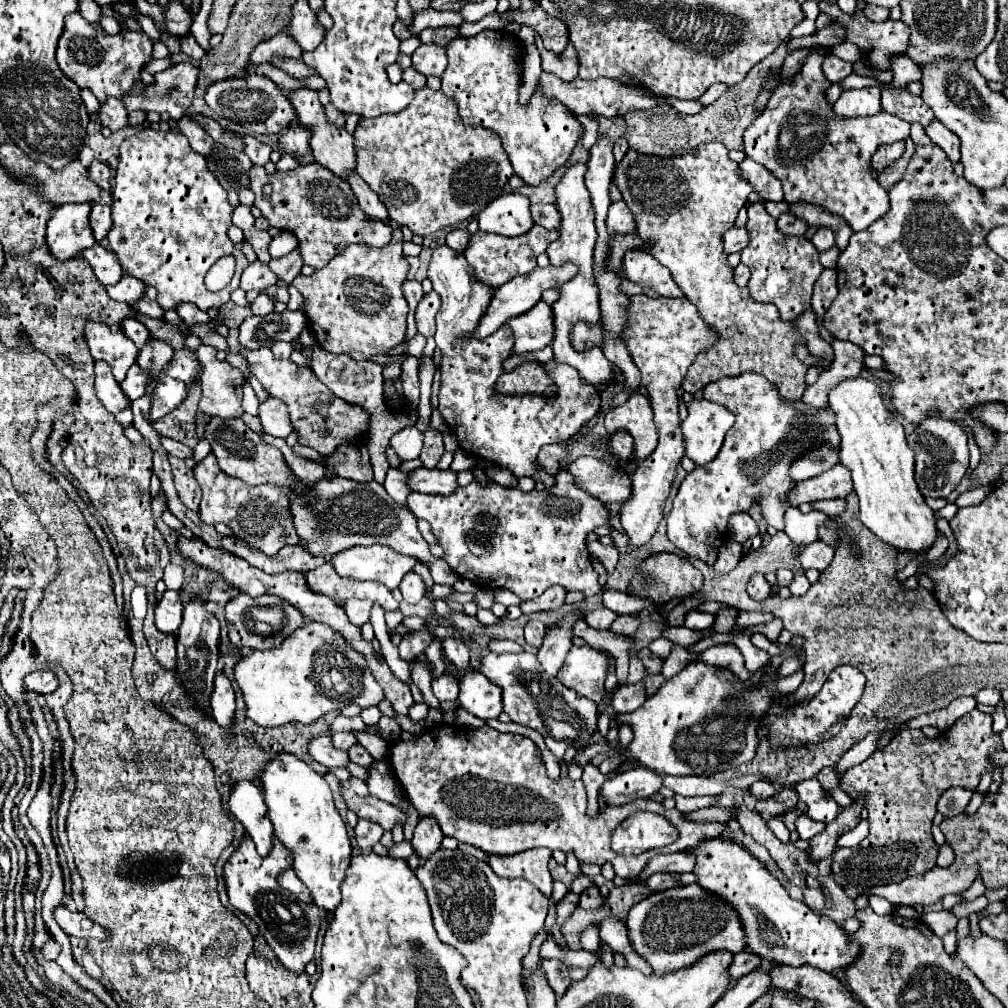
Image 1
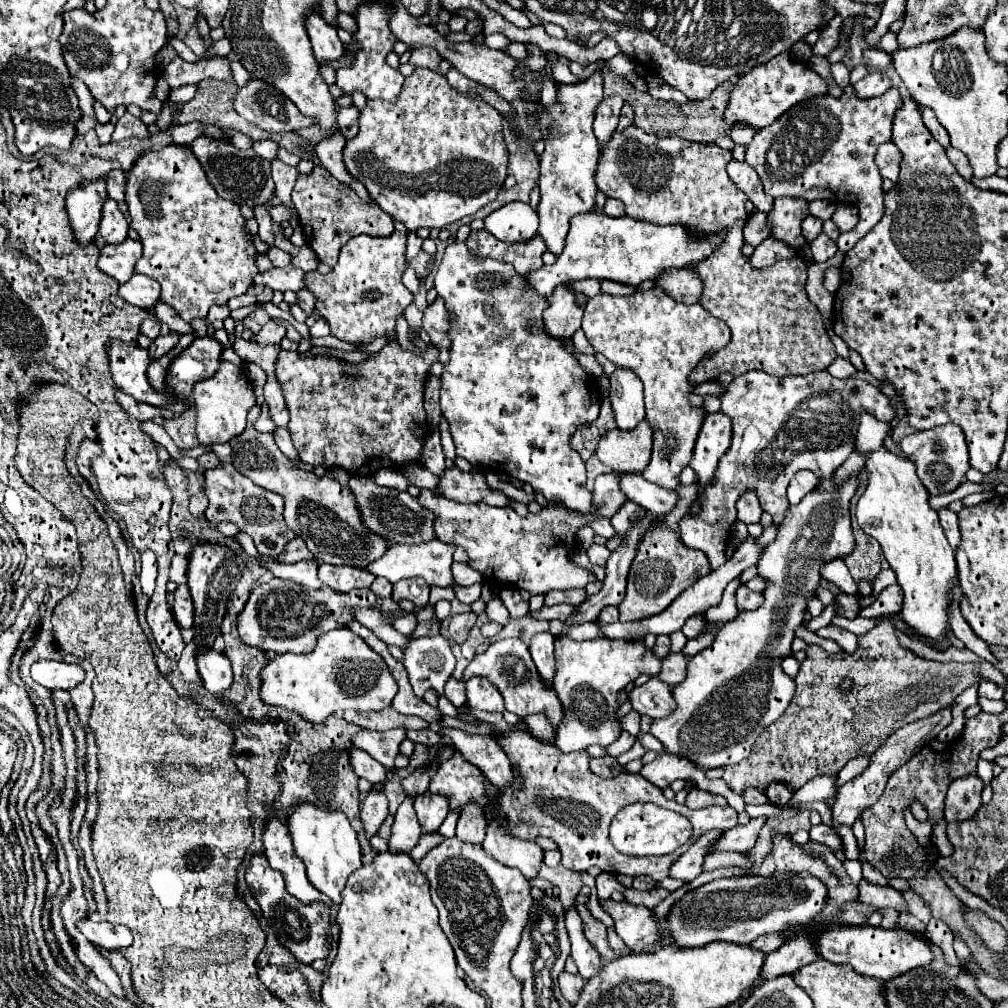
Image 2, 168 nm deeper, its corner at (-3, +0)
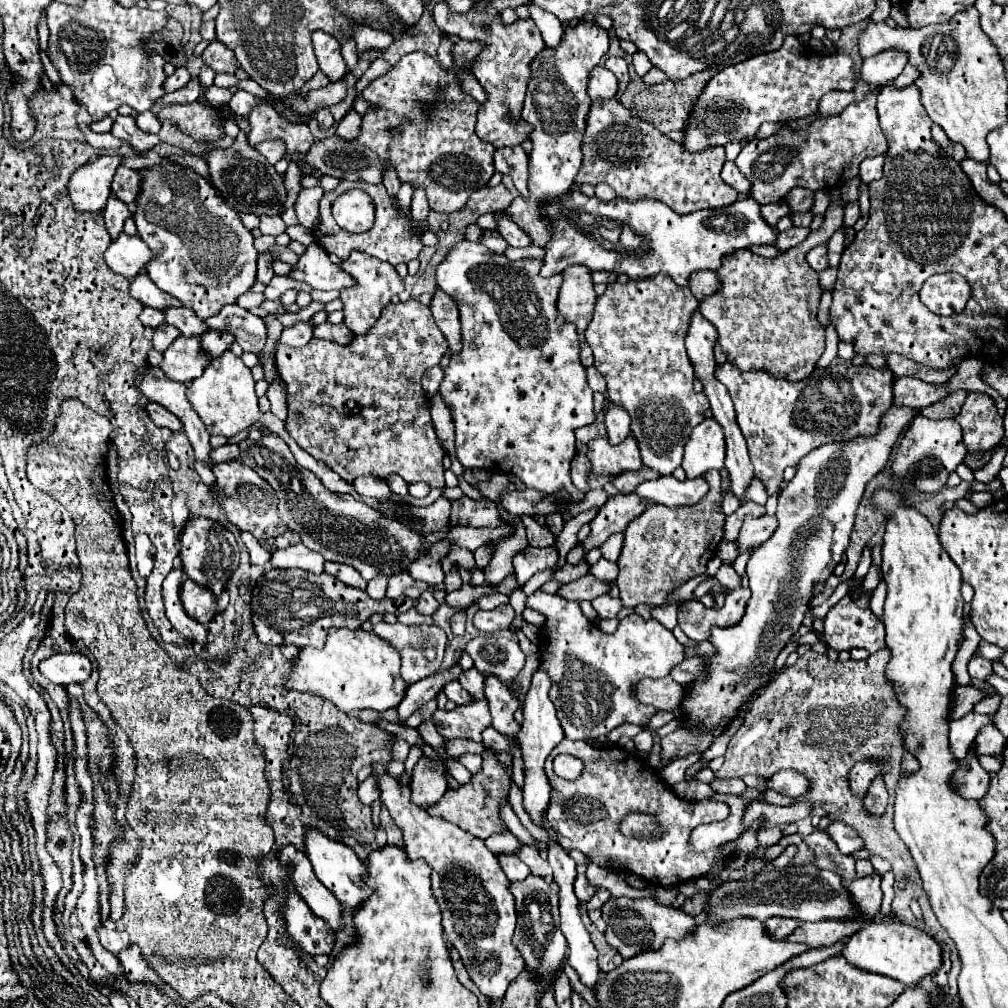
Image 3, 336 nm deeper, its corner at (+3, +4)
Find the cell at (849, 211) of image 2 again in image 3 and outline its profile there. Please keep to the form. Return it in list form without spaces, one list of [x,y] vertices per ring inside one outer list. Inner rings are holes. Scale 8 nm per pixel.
[[[858,202],[846,204],[846,206],[844,206],[844,226],[854,226],[858,218],[860,218],[860,208],[858,208]]]

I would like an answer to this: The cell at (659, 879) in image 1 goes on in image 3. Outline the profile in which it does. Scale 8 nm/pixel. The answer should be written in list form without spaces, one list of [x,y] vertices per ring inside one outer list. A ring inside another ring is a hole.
[[[748,788],[742,796],[720,793],[712,796],[711,799],[724,800],[730,806],[730,816],[726,818],[726,822],[710,822],[710,824],[702,824],[694,828],[690,834],[690,850],[700,854],[700,852],[714,850],[730,840],[736,840],[742,832],[742,814],[744,814],[746,804],[752,800],[758,800],[760,796],[762,792],[754,788]]]

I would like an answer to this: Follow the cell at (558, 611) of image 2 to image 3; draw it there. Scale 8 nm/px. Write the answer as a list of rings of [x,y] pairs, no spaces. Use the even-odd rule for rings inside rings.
[[[534,592],[528,596],[526,607],[548,618],[540,628],[540,666],[550,674],[550,700],[556,706],[556,716],[568,740],[606,736],[624,722],[638,726],[648,724],[656,710],[640,704],[630,690],[644,676],[668,676],[668,672],[684,660],[682,644],[670,630],[656,620],[630,614],[620,620],[614,634],[604,634],[594,622],[586,620],[578,602],[564,600],[558,594]]]

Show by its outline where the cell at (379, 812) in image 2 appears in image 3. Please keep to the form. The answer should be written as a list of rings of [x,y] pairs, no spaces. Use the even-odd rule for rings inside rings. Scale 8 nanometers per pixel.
[[[368,776],[360,786],[358,786],[358,798],[362,804],[372,806],[376,800],[380,800],[380,790],[378,790],[378,782],[376,776]]]

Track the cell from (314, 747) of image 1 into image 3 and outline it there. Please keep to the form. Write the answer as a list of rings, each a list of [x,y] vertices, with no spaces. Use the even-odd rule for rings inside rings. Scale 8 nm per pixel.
[[[378,772],[378,786],[382,792],[382,802],[388,808],[392,820],[398,824],[398,828],[404,832],[404,850],[410,860],[424,860],[432,868],[432,894],[440,906],[442,912],[442,926],[446,932],[446,938],[452,948],[458,950],[466,972],[470,974],[472,982],[480,988],[480,992],[490,1000],[502,1000],[510,982],[526,968],[522,956],[512,946],[512,934],[516,926],[516,908],[514,908],[514,896],[510,894],[510,880],[506,878],[498,858],[486,850],[484,840],[474,838],[472,834],[466,834],[456,824],[446,822],[442,818],[432,818],[428,812],[420,806],[414,806],[410,802],[410,788],[398,784],[396,778]]]

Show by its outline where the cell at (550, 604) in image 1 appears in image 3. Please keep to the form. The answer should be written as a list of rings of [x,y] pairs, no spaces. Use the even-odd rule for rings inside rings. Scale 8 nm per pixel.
[[[586,574],[576,582],[564,584],[558,590],[558,594],[562,594],[562,598],[570,598],[570,600],[578,600],[580,602],[580,600],[594,600],[596,596],[606,594],[608,588],[610,588],[610,582],[600,582],[592,574]]]

